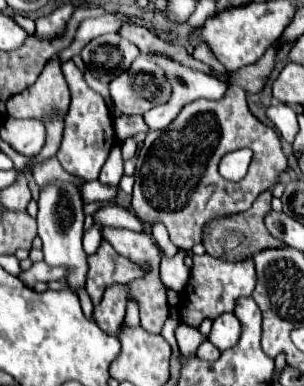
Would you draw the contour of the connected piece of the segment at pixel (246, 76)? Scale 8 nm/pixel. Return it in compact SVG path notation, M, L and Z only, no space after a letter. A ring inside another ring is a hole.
M272 45L260 61L230 77L230 89L222 101L198 99L190 103L190 125L186 123L184 107L166 129L150 131L146 135L136 157L132 209L146 225L162 221L176 247L190 251L196 243L202 243L204 227L210 221L250 209L262 191L272 189L276 175L286 167L280 135L272 127L260 123L246 103L248 91L256 93L262 89L268 73L272 71L274 53L276 45ZM240 147L250 147L254 151L254 159L246 179L232 183L218 175L218 161L224 153Z

